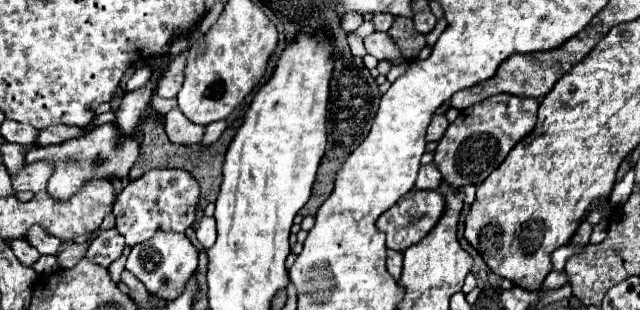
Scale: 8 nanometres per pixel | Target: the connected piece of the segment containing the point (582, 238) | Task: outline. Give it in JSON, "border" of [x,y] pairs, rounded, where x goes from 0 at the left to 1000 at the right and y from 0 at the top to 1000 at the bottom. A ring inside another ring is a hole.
{"border":[[[913,713],[913,719],[903,732],[903,745],[894,758],[891,790],[916,790],[916,784],[922,777],[922,745],[925,745],[925,726]]]}

